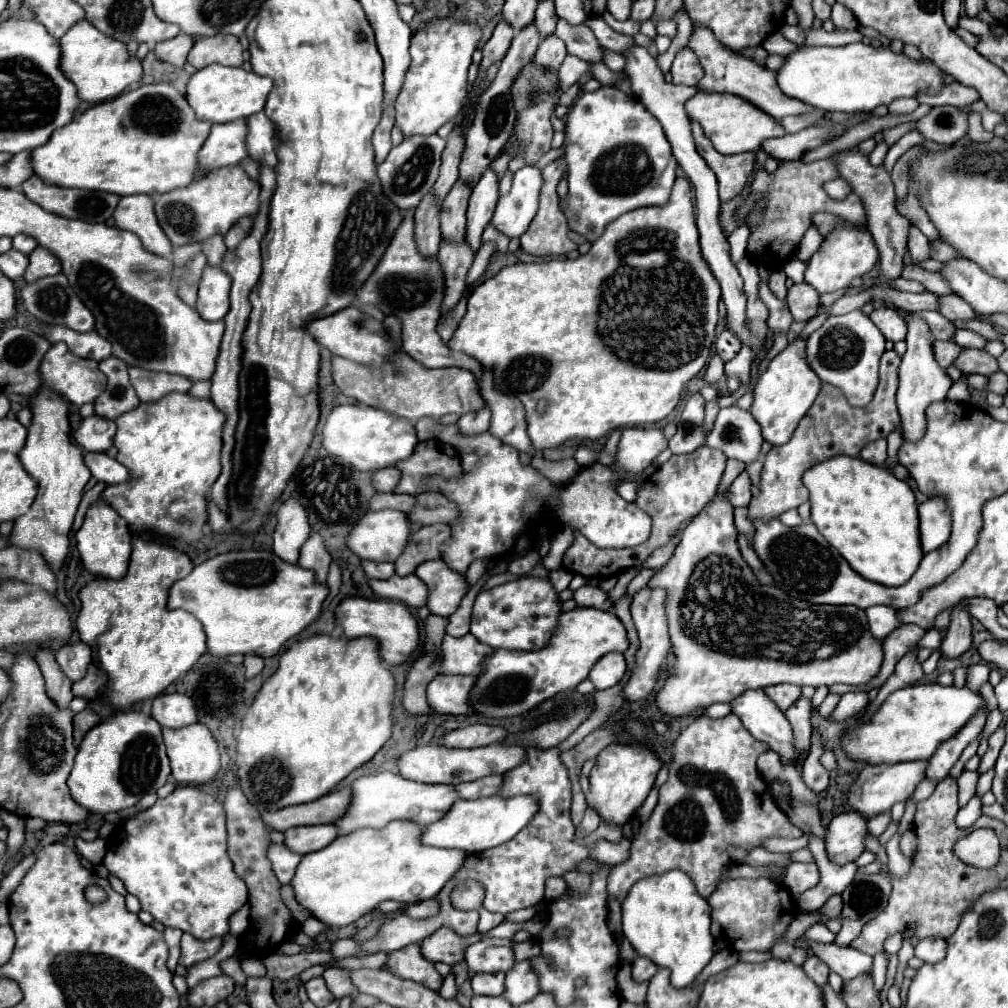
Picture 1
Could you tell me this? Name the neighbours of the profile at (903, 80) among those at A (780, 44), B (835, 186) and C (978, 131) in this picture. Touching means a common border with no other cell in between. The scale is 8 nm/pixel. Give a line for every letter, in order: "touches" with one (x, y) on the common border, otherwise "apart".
A: touches (793, 51)
B: apart
C: apart

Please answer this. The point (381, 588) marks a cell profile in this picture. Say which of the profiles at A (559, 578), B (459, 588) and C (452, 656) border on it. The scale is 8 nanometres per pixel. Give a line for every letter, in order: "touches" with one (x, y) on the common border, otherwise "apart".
A: apart
B: touches (425, 586)
C: apart

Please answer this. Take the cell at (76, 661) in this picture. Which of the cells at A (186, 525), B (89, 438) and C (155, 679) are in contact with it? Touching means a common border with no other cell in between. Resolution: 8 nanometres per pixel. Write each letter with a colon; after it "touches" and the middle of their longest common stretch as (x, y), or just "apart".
A: apart
B: apart
C: touches (90, 649)

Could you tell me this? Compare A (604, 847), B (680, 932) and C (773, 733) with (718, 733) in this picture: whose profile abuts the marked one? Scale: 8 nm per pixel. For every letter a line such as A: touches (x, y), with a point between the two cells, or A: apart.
A: touches (627, 856)
B: touches (667, 871)
C: touches (749, 731)

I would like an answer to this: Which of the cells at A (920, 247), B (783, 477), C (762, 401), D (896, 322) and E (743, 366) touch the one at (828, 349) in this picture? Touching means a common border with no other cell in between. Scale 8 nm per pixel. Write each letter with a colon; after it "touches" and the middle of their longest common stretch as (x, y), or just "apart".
A: apart
B: touches (845, 395)
C: touches (809, 365)
D: touches (877, 328)
E: apart

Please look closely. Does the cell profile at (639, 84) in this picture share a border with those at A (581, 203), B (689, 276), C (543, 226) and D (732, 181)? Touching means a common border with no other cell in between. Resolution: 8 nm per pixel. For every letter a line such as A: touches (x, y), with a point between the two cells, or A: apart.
A: touches (662, 127)
B: touches (698, 235)
C: apart
D: touches (705, 160)

